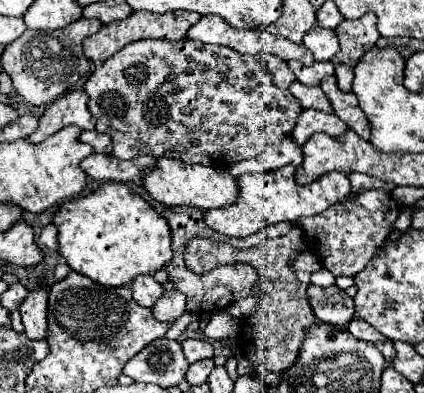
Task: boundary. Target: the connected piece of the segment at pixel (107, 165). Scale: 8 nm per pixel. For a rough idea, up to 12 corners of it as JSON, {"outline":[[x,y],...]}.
{"outline":[[92,153],[80,167],[96,181],[130,183],[156,167],[152,155],[122,161]]}

